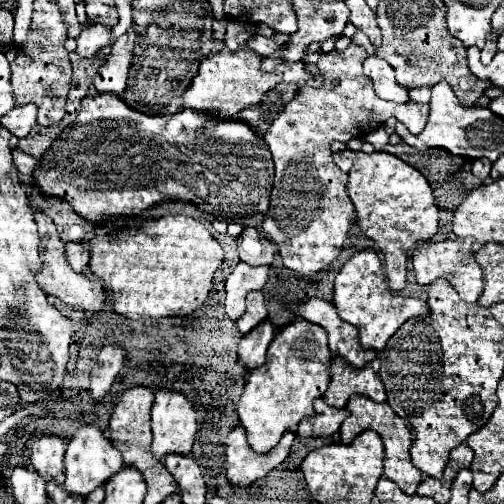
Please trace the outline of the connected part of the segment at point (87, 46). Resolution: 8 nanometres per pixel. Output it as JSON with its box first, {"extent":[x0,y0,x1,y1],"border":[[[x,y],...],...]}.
{"extent":[76,24,111,57],"border":[[[102,24],[86,25],[80,33],[80,37],[76,39],[78,47],[76,53],[80,53],[80,57],[92,57],[96,55],[100,49],[110,45],[111,29]]]}

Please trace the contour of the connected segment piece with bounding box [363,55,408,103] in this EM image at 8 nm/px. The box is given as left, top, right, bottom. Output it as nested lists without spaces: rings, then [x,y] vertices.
[[[368,57],[363,63],[365,75],[370,75],[374,81],[374,89],[382,99],[404,103],[408,99],[408,89],[398,85],[394,79],[394,69],[380,57]]]

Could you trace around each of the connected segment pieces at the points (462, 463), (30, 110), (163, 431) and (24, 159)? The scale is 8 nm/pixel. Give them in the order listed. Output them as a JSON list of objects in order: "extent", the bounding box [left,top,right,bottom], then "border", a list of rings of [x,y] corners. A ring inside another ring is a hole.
[{"extent":[448,443,474,473],"border":[[[462,443],[462,445],[452,449],[452,457],[448,461],[448,467],[454,469],[454,473],[456,473],[456,471],[460,471],[464,467],[470,467],[472,457],[474,457],[474,451],[466,443]]]},{"extent":[4,103,38,137],"border":[[[32,103],[18,105],[4,115],[4,125],[8,125],[8,129],[12,129],[12,135],[26,137],[30,133],[30,129],[36,125],[36,113],[38,113],[38,107]]]},{"extent":[152,391,196,459],"border":[[[156,391],[152,433],[152,453],[158,459],[168,453],[190,453],[196,437],[196,409],[192,401],[180,391]]]},{"extent":[14,149,40,185],"border":[[[14,149],[14,161],[18,167],[18,177],[24,185],[34,185],[34,171],[40,167],[40,161],[22,153],[20,149]]]}]

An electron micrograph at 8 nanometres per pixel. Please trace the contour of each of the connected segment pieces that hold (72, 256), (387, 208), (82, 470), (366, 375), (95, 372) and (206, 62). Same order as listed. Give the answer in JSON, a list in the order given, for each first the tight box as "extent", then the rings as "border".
[{"extent":[66,243,90,273],"border":[[[66,243],[66,257],[68,257],[68,263],[72,265],[72,269],[82,273],[90,261],[90,251],[86,249],[84,243]]]},{"extent":[348,151,438,291],"border":[[[348,151],[354,165],[348,173],[348,195],[354,203],[358,225],[364,235],[376,241],[380,253],[384,253],[384,267],[386,267],[386,277],[388,285],[392,291],[402,291],[406,287],[406,273],[408,273],[408,255],[412,247],[418,241],[428,241],[436,231],[438,231],[438,207],[434,203],[432,189],[426,181],[426,177],[414,169],[412,165],[404,163],[396,155],[384,153],[384,151],[374,151],[374,153],[364,153],[364,151]]]},{"extent":[64,423,124,497],"border":[[[84,423],[76,435],[70,439],[68,449],[66,449],[66,457],[64,457],[64,465],[66,465],[66,481],[64,481],[64,489],[72,495],[82,495],[86,497],[88,493],[92,493],[96,487],[104,485],[116,471],[120,471],[120,467],[124,465],[120,451],[114,447],[114,443],[104,437],[104,431],[94,425],[94,423]]]},{"extent":[324,357,386,409],"border":[[[342,357],[332,361],[330,385],[324,393],[324,401],[340,409],[352,395],[366,395],[378,403],[386,401],[386,391],[378,375],[378,361],[372,361],[362,369],[350,367]]]},{"extent":[90,345,126,401],"border":[[[120,345],[102,347],[96,367],[92,369],[92,377],[90,377],[90,393],[92,393],[94,401],[100,401],[108,393],[118,371],[124,365],[124,357],[126,357],[126,351]]]},{"extent":[182,47,280,121],"border":[[[224,47],[216,55],[204,57],[200,61],[200,69],[198,69],[196,77],[182,93],[182,107],[210,113],[212,117],[216,117],[216,121],[220,121],[222,117],[232,119],[242,109],[260,103],[262,95],[278,83],[280,83],[278,75],[260,71],[260,55],[258,53],[252,53],[250,49],[230,51]]]}]

